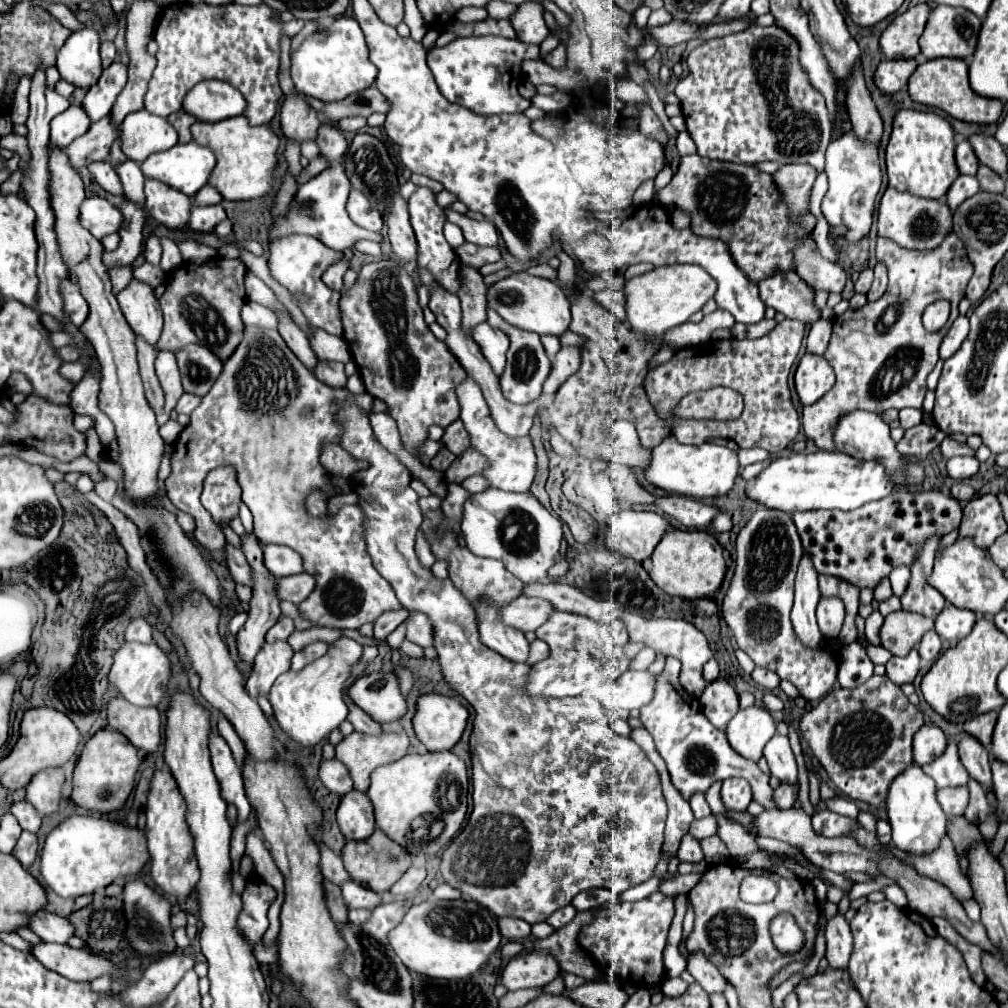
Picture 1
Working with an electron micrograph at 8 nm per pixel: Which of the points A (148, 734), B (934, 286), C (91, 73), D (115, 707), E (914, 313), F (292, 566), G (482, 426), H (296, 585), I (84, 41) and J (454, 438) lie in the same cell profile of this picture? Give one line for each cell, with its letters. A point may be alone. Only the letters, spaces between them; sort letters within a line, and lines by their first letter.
A D
B E
C I
F
G
H
J

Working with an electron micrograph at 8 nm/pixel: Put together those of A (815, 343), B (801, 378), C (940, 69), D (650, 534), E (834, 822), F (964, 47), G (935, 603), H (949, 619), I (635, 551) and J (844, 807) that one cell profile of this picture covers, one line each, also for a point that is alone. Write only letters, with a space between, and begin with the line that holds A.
A
B
C
D I
E
F
G
H
J

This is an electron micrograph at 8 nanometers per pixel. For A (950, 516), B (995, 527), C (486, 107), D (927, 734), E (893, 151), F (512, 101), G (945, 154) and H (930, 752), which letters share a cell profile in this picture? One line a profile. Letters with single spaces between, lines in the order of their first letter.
A
B
C F
D H
E G

